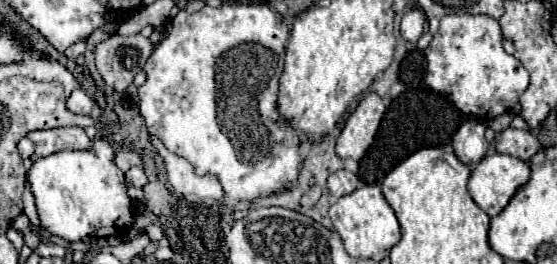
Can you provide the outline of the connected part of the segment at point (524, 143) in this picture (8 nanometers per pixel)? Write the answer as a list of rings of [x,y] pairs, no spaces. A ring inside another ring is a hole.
[[[509,127],[495,139],[495,147],[501,153],[513,155],[521,161],[529,161],[541,149],[541,143],[533,133],[529,133],[525,129],[511,129]]]

